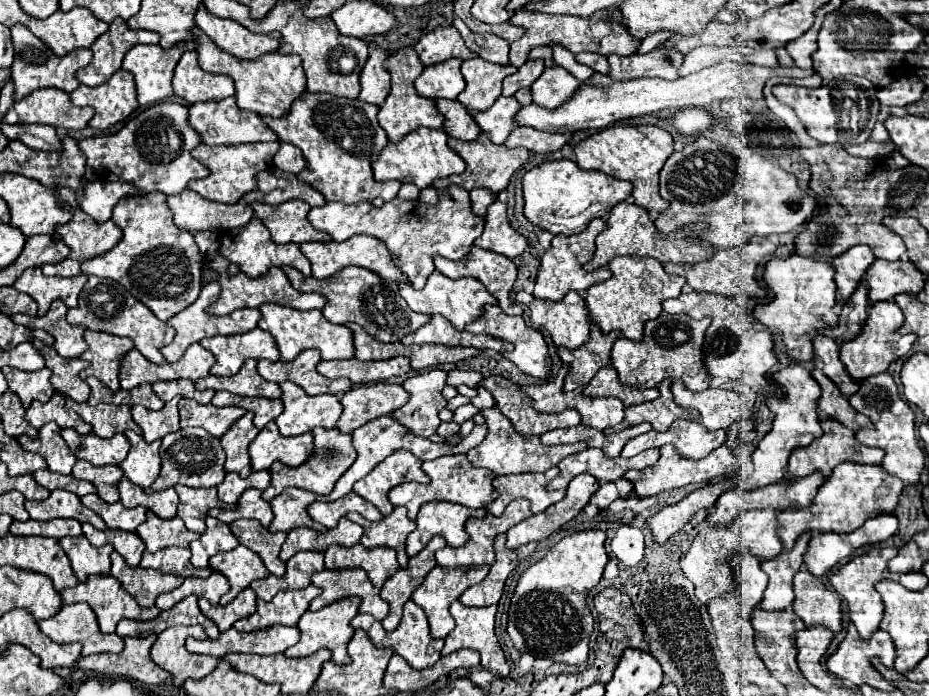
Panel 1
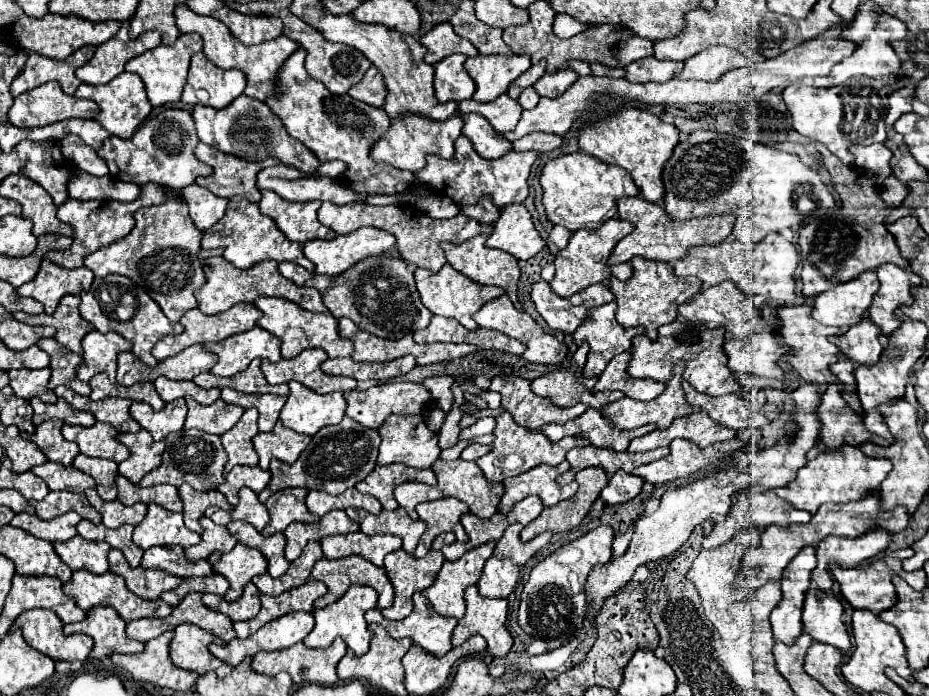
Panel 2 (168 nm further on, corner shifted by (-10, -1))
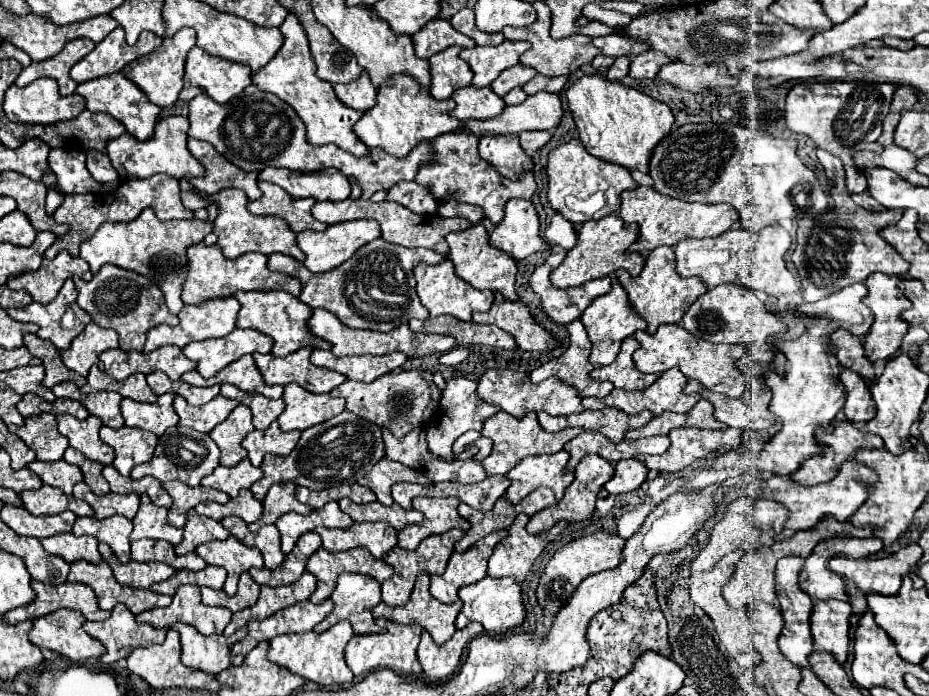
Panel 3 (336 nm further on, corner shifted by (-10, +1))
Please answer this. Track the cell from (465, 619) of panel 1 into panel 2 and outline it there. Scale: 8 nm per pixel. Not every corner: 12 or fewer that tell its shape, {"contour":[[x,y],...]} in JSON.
{"contour":[[466,588],[466,614],[452,644],[482,634],[490,654],[504,658],[512,648],[506,626],[508,600],[484,598]]}

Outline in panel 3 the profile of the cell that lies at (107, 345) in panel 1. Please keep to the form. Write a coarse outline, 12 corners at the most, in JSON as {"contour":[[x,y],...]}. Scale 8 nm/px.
{"contour":[[90,322],[60,356],[86,376],[100,354],[118,348],[118,334]]}

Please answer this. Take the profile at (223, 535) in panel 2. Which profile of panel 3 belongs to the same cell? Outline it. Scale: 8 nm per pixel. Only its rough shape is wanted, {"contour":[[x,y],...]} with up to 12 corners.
{"contour":[[190,510],[184,540],[176,554],[194,552],[200,544],[226,540],[220,522]]}

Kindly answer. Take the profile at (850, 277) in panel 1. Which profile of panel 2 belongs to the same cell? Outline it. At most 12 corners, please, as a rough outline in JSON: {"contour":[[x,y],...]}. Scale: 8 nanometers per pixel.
{"contour":[[876,272],[818,294],[812,318],[854,326],[876,290]]}

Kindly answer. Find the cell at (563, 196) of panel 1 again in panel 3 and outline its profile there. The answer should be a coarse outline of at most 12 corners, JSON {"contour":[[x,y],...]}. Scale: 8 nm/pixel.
{"contour":[[578,138],[548,154],[548,202],[572,224],[580,214],[564,204],[638,186],[618,164],[590,156]]}

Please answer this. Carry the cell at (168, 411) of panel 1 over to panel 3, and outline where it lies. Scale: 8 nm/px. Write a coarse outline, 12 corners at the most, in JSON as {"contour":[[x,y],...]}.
{"contour":[[174,392],[154,404],[122,400],[126,426],[162,436],[178,424]]}

